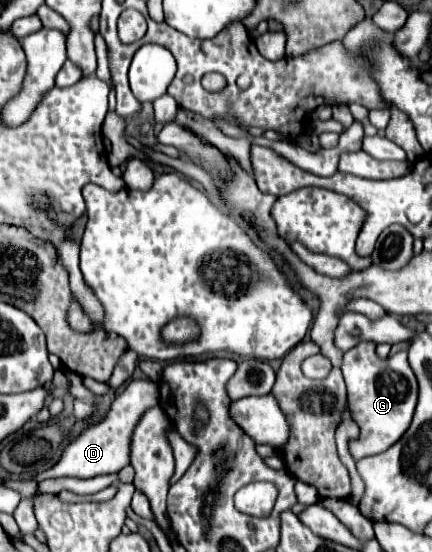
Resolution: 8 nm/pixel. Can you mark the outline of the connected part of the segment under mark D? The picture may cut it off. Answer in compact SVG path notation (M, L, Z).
M150 379L132 381L126 387L126 391L120 393L116 397L116 401L112 403L108 417L102 423L82 431L64 449L60 463L56 463L56 467L52 467L52 471L44 471L44 475L36 475L36 481L44 481L50 477L82 477L82 479L88 479L88 477L96 477L96 475L118 473L120 469L130 465L130 441L132 441L134 427L142 419L144 411L158 405L158 399L160 399L158 397L158 385L154 381L150 381Z

